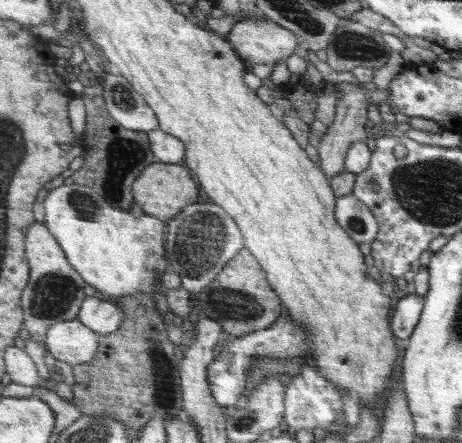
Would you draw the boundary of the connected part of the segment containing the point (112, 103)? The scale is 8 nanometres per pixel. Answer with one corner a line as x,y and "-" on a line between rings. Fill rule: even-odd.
110,70
102,84
108,112
120,123
119,125
136,131
159,129
159,121
154,110
138,92
134,91
124,76

